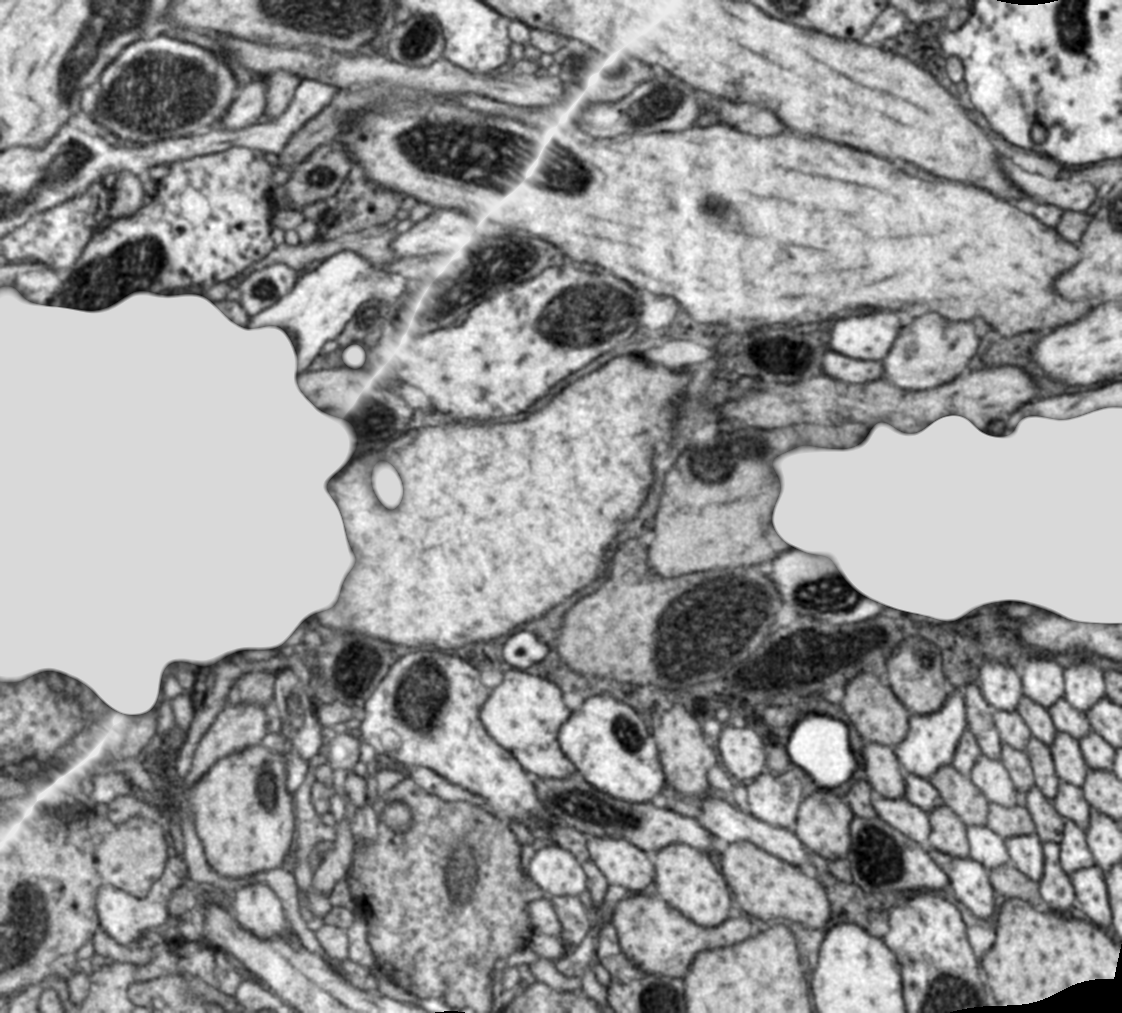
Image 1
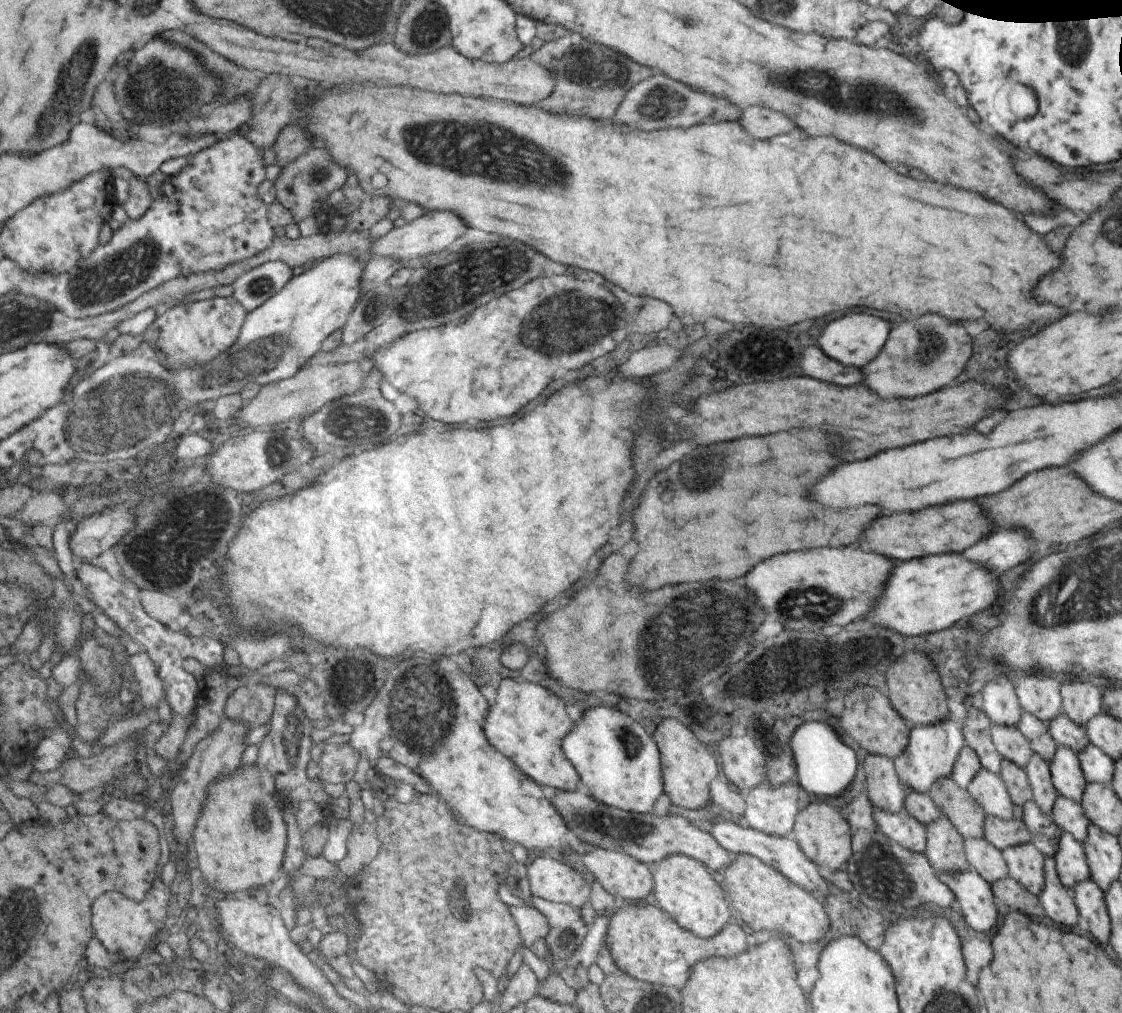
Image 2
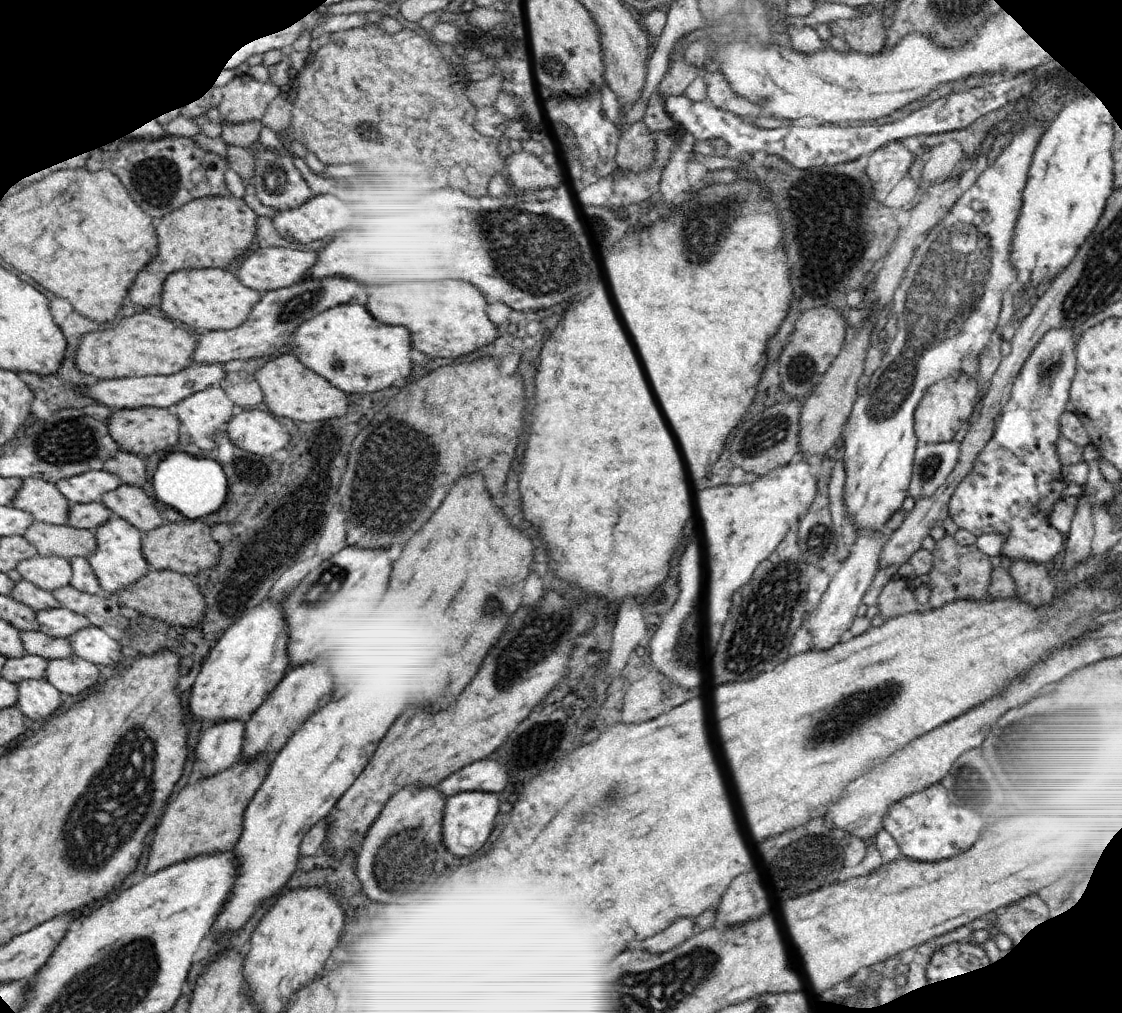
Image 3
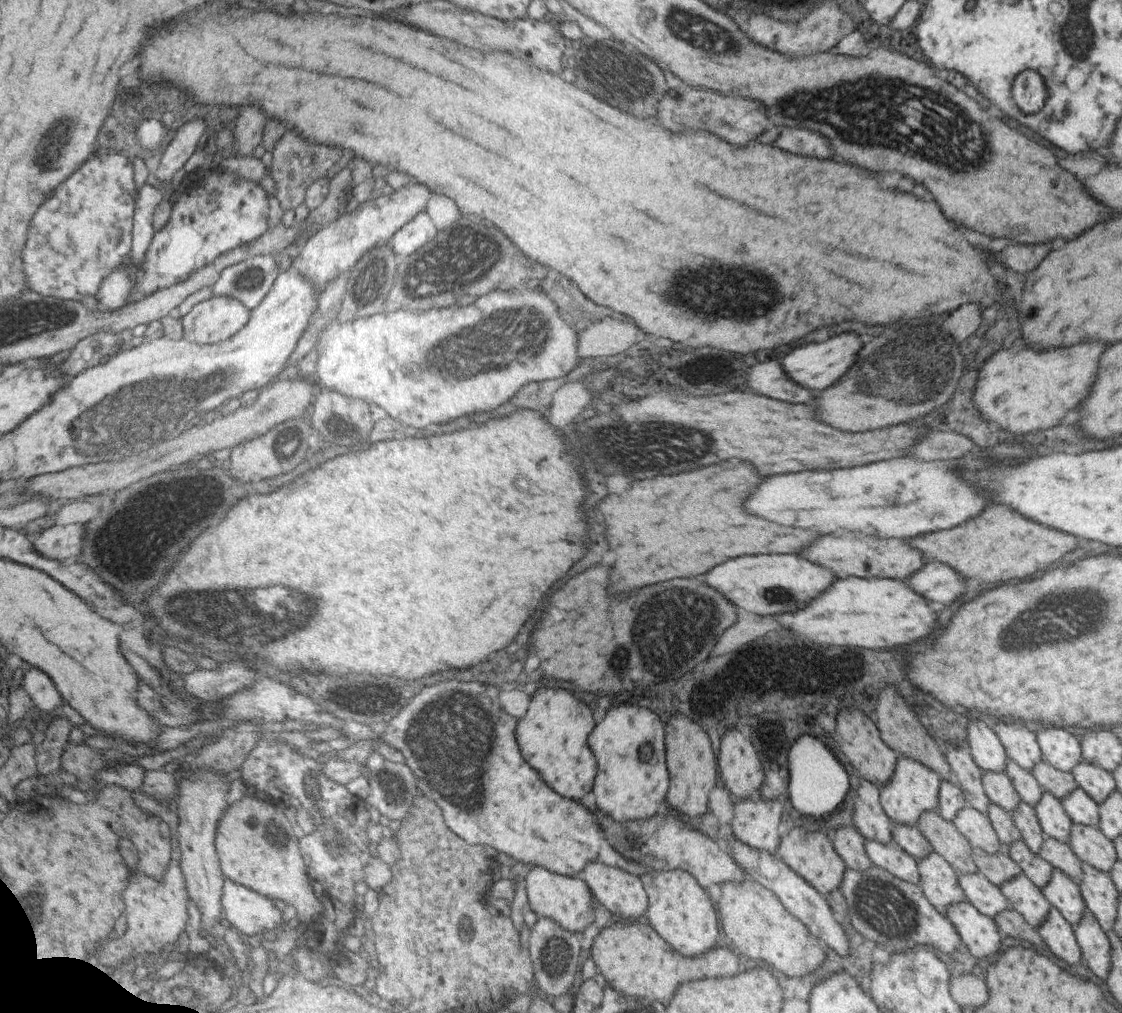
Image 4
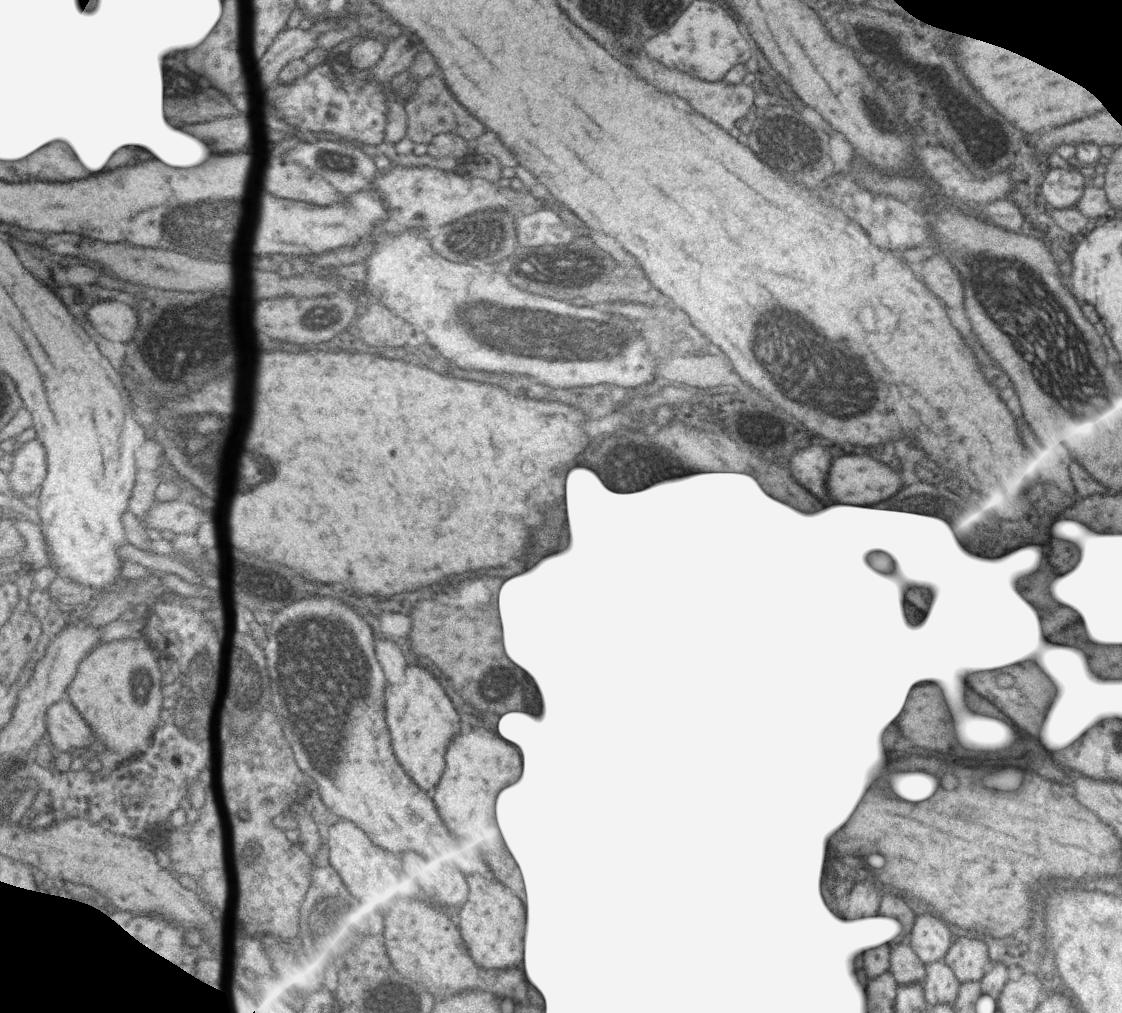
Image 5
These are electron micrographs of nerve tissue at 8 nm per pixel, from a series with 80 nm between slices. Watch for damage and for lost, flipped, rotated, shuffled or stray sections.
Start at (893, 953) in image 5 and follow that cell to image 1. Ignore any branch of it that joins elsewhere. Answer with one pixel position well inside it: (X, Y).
(1066, 719)

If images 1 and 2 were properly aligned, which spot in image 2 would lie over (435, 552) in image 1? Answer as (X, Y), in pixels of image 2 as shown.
(431, 557)

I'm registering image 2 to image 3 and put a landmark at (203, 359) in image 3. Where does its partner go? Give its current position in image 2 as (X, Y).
(736, 857)

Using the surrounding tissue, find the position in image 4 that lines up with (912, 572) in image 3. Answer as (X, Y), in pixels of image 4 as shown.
(333, 190)

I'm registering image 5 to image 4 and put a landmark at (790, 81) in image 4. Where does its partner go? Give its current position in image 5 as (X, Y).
(947, 212)

